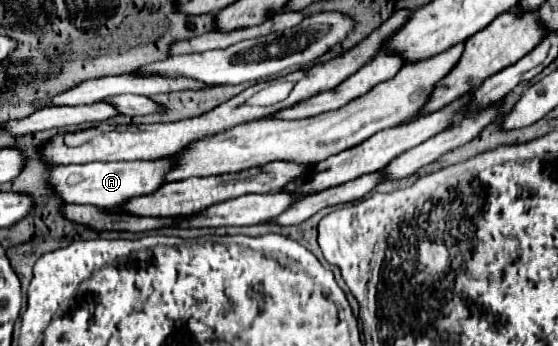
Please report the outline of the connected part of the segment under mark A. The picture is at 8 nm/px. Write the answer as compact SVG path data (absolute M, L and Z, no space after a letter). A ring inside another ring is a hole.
M164 158L152 162L90 162L80 166L56 166L48 172L48 186L52 188L54 196L62 200L62 204L90 204L98 208L110 208L160 188L168 168L170 162Z

